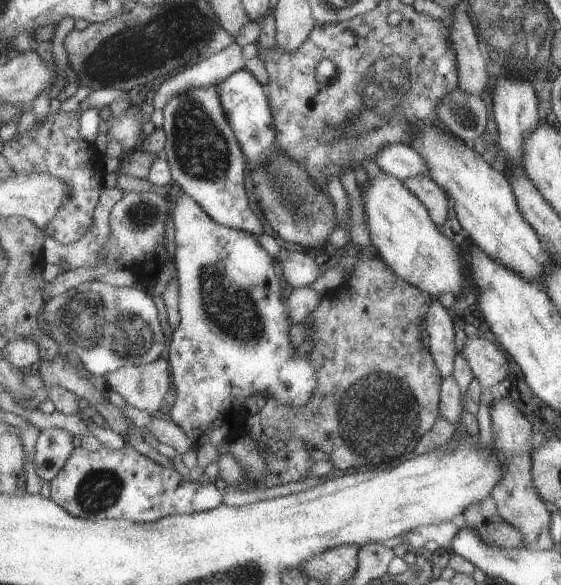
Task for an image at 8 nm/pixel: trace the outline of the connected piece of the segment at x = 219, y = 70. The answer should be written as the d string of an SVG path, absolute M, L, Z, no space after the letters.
M239 44L219 49L215 55L201 60L191 67L165 80L148 101L148 109L163 109L173 96L186 94L191 88L217 84L233 72L245 67L247 61Z

